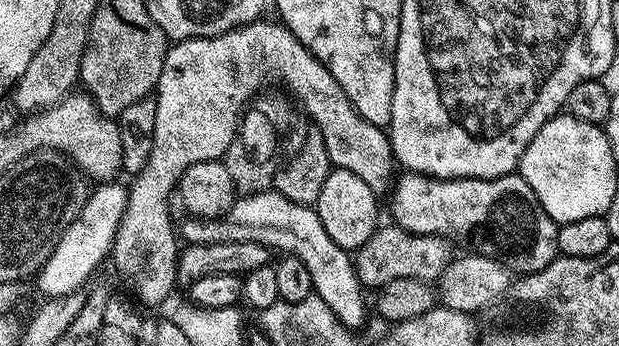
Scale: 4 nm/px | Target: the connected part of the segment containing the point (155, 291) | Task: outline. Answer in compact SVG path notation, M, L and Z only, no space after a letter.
M258 19L250 25L244 25L242 29L233 29L230 33L218 37L193 37L190 41L178 41L170 44L165 53L163 71L159 75L159 83L155 90L157 110L151 155L143 171L139 171L132 178L133 186L131 184L128 186L123 219L117 228L111 250L111 262L113 261L118 275L125 280L125 285L130 290L125 289L138 302L141 300L145 305L161 305L178 286L179 233L175 225L173 229L173 221L169 218L169 196L172 193L174 196L187 167L195 163L220 161L224 158L227 147L231 147L235 139L242 113L258 96L257 88L268 73L285 73L285 81L294 93L292 96L299 102L304 116L306 118L309 116L317 124L314 125L316 132L321 133L323 143L327 143L330 166L359 175L359 179L363 179L363 183L367 183L367 187L371 187L371 191L378 195L384 195L385 192L388 194L394 184L395 158L388 132L382 126L367 123L367 119L357 114L355 107L347 99L343 87L335 83L329 68L319 63L319 59L311 56L309 49L303 47L303 43L299 43L299 39L290 29L286 29L276 20L273 20L274 22L265 20Z

